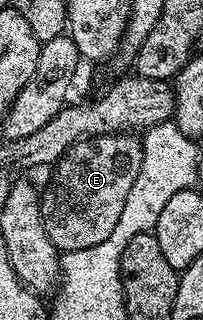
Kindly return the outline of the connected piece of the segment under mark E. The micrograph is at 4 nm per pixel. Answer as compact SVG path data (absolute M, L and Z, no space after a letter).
M134 133L95 135L69 147L56 164L58 187L43 190L40 195L48 241L62 253L92 249L92 245L108 241L141 168L142 140Z

